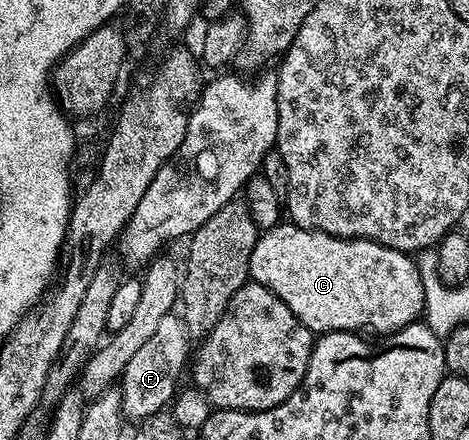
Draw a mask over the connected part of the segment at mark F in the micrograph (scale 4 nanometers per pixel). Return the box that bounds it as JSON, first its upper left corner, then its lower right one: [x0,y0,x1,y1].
[118,312,190,423]

